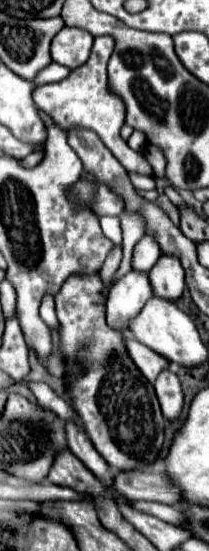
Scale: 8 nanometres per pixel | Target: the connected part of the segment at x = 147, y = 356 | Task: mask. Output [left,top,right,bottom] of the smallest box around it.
[124,337,169,383]

